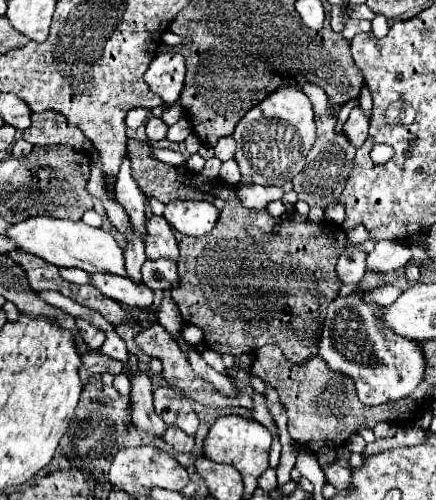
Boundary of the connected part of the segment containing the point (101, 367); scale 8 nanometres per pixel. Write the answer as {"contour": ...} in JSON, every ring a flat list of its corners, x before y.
{"contour":[[89,351,83,355,83,365,81,365,81,381,83,385,87,383,87,379,91,375,97,375,97,373,105,373,109,371,111,375,119,375,125,371,125,365,121,361,115,361,113,357,105,355,103,351]]}

